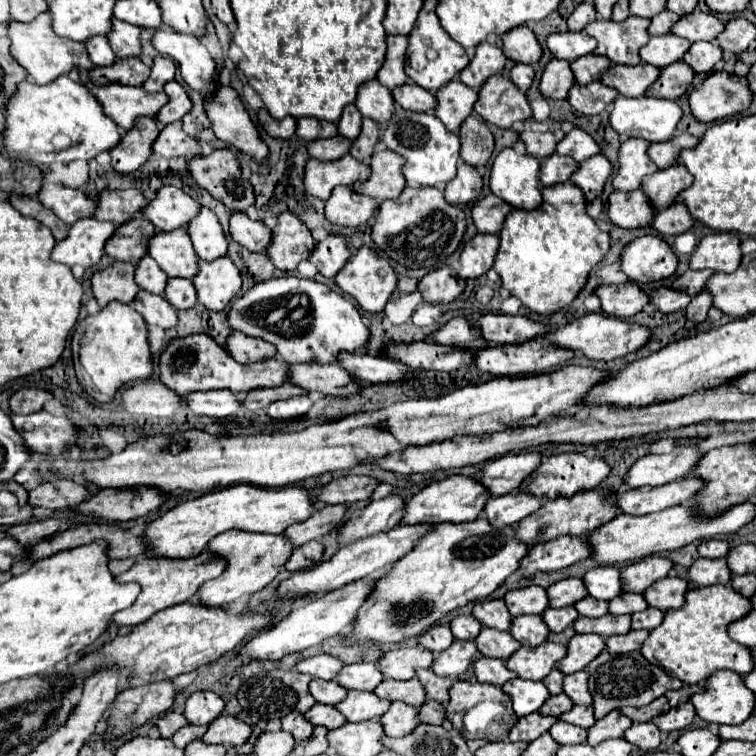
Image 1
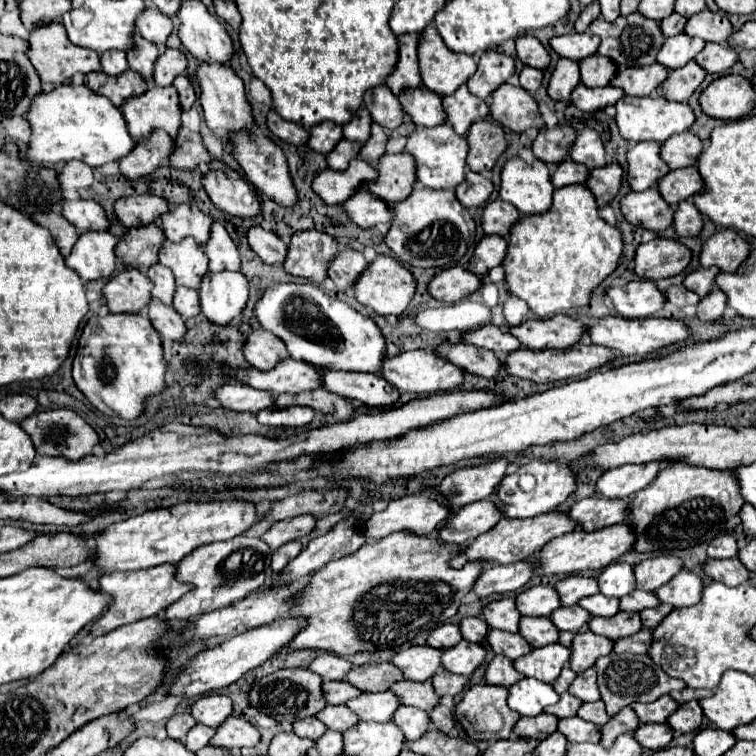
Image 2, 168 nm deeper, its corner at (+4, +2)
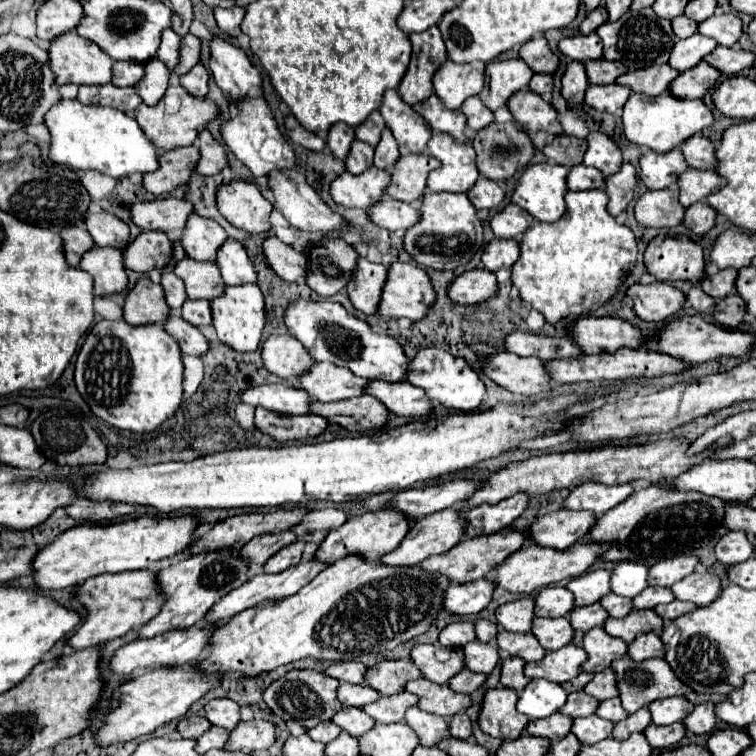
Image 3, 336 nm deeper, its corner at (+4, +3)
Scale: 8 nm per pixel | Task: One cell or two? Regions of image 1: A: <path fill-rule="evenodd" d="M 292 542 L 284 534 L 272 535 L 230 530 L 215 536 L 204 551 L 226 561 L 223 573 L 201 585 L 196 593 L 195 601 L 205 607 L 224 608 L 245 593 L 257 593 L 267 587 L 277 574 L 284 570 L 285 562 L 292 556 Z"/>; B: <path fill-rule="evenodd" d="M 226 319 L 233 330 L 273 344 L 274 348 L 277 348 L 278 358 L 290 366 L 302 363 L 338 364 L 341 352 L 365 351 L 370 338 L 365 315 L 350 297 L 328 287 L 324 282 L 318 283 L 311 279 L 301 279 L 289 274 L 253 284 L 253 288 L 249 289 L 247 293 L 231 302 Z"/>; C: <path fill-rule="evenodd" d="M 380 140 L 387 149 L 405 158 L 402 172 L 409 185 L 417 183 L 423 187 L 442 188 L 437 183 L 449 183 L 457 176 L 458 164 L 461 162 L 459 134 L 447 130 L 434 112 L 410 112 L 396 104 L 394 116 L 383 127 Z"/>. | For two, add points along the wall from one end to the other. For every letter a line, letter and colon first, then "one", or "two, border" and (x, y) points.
A: one
B: one
C: one

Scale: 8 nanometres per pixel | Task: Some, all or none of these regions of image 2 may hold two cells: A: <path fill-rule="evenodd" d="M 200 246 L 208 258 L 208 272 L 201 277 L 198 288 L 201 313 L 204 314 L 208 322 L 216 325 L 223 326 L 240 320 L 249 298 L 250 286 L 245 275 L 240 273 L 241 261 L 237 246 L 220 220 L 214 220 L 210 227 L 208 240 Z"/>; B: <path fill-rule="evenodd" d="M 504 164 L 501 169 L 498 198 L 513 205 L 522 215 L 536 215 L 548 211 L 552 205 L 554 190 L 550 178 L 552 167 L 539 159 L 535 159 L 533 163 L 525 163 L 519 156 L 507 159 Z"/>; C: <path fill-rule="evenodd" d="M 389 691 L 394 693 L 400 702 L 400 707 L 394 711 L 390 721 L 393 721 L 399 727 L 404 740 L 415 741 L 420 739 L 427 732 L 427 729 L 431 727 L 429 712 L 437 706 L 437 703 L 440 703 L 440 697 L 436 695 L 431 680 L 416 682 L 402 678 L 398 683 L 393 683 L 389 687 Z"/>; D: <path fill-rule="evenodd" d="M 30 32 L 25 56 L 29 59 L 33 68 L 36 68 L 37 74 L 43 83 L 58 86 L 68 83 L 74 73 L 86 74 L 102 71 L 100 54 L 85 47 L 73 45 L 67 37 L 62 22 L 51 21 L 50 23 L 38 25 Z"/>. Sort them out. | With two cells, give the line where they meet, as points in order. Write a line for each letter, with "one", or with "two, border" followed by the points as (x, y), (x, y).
A: two, border (208, 271), (227, 269), (239, 272)
B: one
C: two, border (400, 705), (416, 706), (428, 712)
D: one

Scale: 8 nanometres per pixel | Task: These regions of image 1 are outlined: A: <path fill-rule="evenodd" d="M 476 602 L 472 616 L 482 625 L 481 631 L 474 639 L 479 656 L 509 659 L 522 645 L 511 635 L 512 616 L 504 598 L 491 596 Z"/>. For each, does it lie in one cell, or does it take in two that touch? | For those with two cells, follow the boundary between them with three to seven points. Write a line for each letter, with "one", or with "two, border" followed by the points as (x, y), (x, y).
A: two, border (482, 626), (491, 626), (509, 632)

